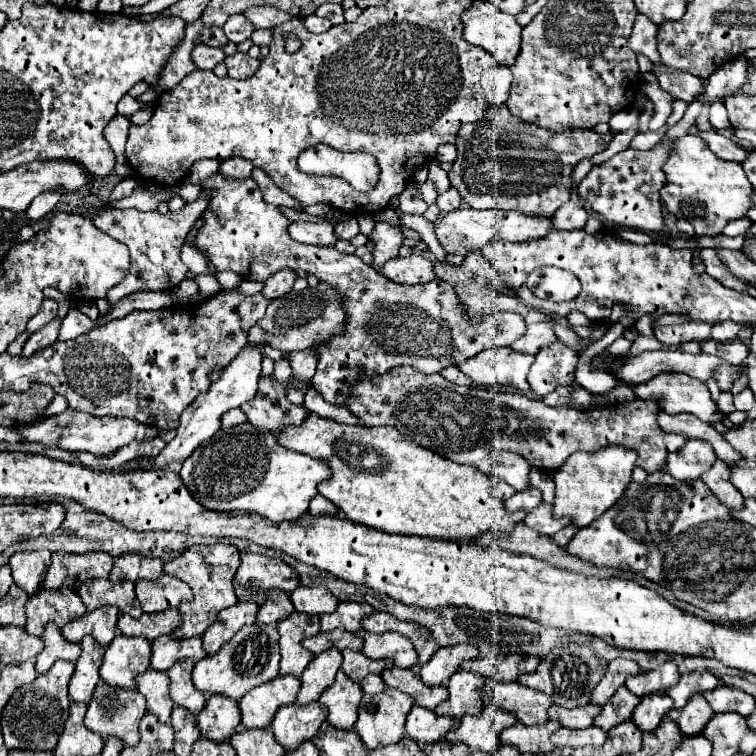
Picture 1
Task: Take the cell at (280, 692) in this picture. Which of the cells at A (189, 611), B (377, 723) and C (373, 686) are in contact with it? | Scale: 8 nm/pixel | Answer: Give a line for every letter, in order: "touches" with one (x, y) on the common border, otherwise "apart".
A: apart
B: apart
C: apart

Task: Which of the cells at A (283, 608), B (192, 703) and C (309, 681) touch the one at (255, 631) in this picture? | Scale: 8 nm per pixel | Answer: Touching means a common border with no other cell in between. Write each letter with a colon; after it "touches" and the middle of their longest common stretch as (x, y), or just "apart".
A: touches (265, 624)
B: touches (193, 684)
C: apart

